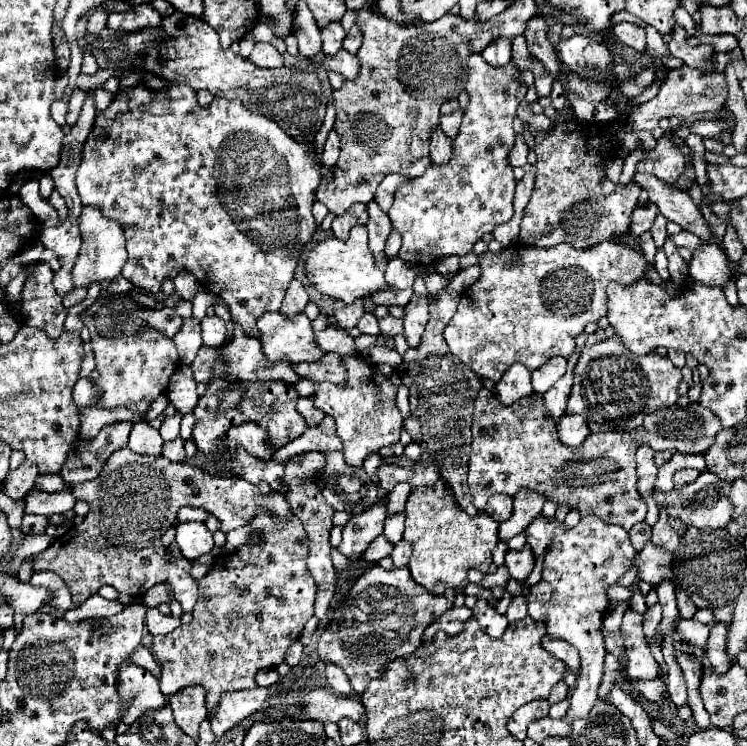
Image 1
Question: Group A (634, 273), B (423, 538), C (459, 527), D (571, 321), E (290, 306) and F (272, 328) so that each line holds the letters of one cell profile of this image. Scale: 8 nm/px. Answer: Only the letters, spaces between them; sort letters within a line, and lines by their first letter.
A D
B C
E
F

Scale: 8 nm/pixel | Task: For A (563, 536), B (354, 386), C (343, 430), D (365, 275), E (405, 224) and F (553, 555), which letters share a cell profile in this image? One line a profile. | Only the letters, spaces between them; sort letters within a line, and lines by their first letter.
A F
B C
D
E

